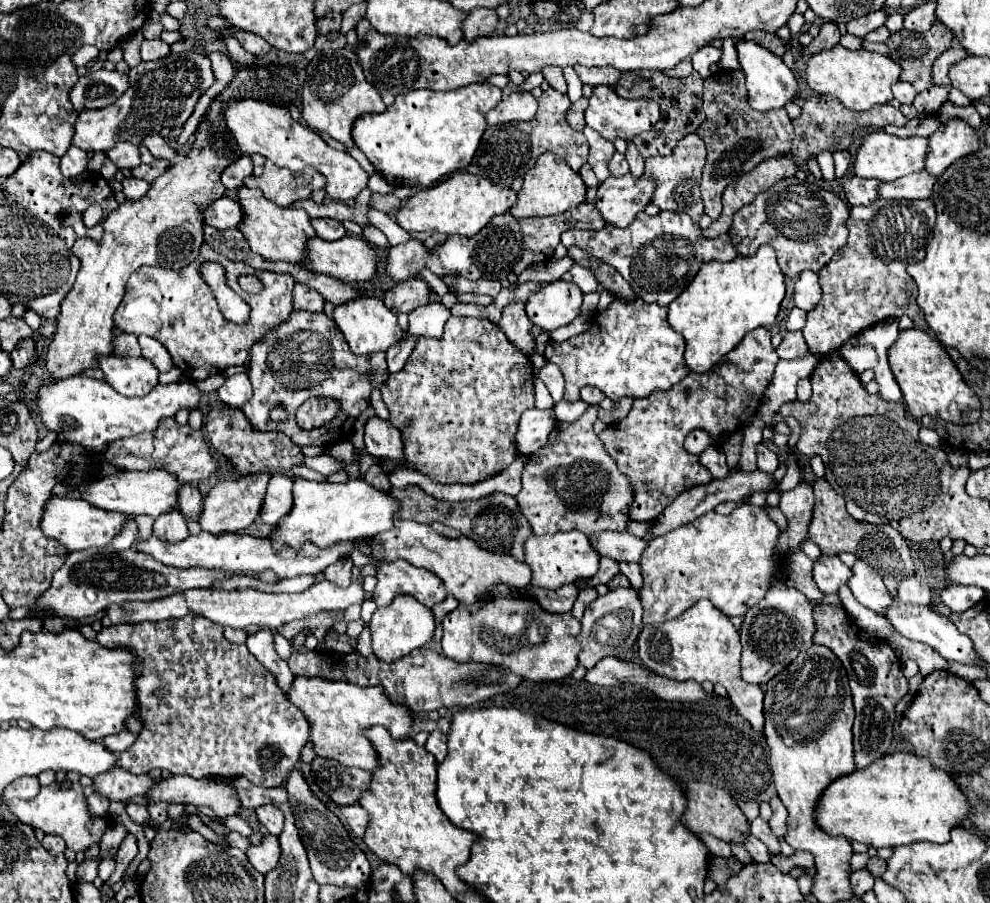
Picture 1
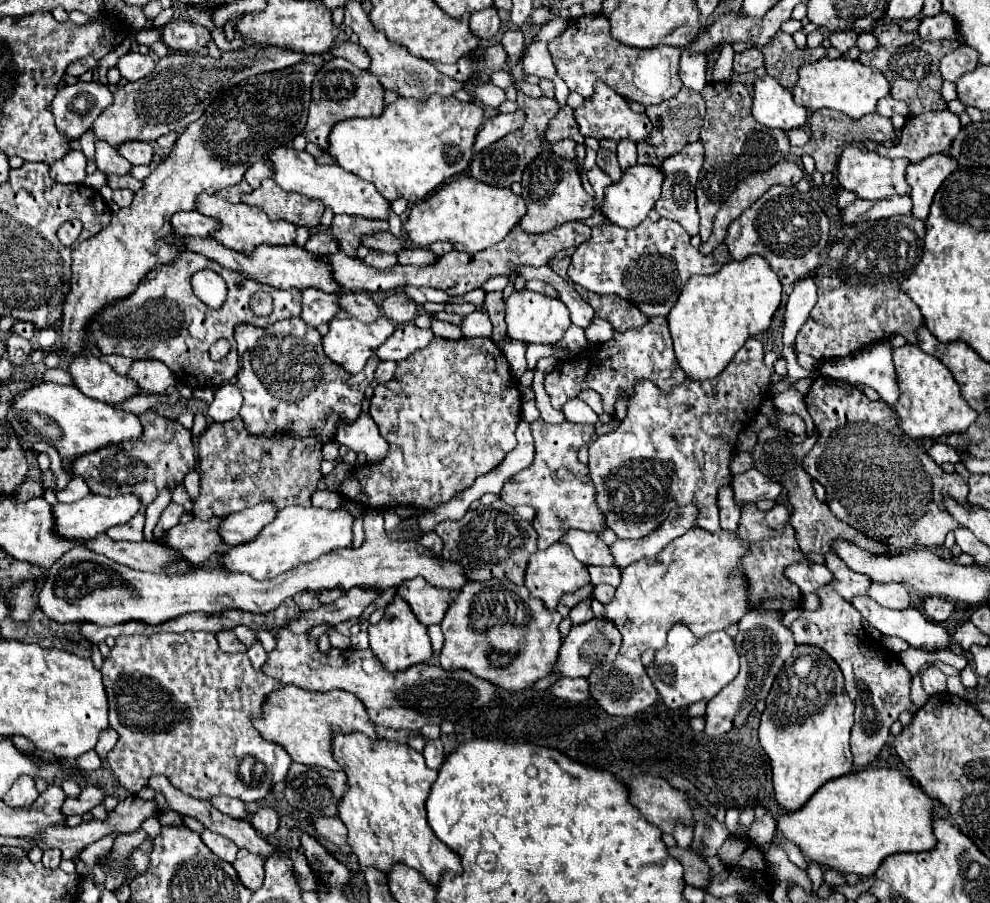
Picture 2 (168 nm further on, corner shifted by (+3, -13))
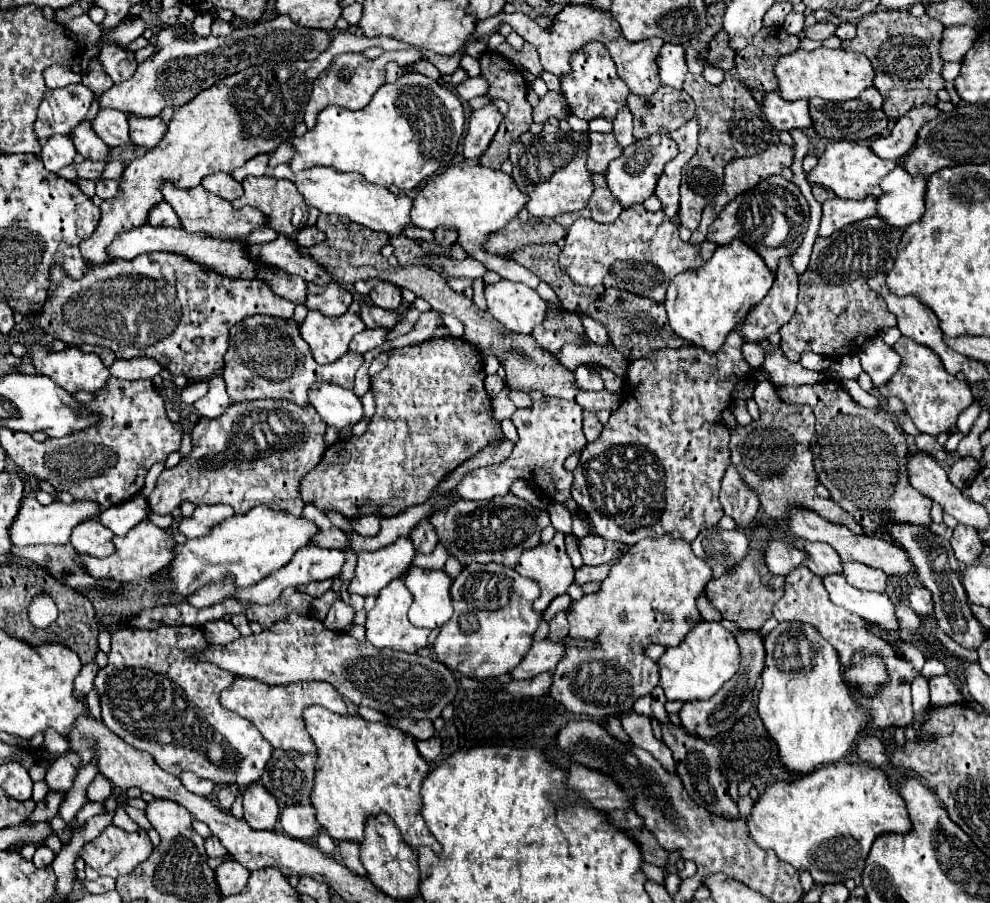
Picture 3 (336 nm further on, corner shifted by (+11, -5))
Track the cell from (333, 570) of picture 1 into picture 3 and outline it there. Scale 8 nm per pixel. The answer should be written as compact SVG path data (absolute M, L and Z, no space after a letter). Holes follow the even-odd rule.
M332 580L312 582L312 584L306 584L306 586L300 586L300 590L302 590L302 592L306 592L306 594L310 594L310 596L314 596L314 598L318 598L318 596L326 594L330 588L332 588Z

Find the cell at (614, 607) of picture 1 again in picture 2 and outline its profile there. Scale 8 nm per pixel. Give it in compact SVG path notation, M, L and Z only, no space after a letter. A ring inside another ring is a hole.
M594 618L590 620L590 624L578 624L578 628L572 628L568 632L568 636L562 640L560 652L558 652L558 660L552 666L554 674L562 674L562 676L570 676L570 678L578 678L578 676L588 676L596 664L602 662L612 662L620 650L620 636L618 630L614 630L614 624L606 624L606 620L602 618Z

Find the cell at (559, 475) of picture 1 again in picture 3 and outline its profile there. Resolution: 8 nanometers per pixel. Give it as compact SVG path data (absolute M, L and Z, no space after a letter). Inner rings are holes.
M546 398L544 402L534 402L532 408L516 410L512 422L518 428L520 440L514 446L510 458L500 466L486 466L466 474L456 486L456 492L468 500L486 500L494 496L506 496L514 482L526 480L544 492L548 500L566 504L570 498L570 488L574 486L574 474L564 468L564 462L572 452L582 450L586 444L582 432L582 408L570 400Z

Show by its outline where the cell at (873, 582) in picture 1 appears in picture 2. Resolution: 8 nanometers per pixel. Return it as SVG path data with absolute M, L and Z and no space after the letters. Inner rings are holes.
M826 552L824 560L826 560L828 570L834 574L834 580L830 582L830 586L844 600L850 600L850 596L856 596L856 594L866 594L866 588L870 586L868 576L862 576L850 568L846 568L846 564L842 564L842 560L834 552Z

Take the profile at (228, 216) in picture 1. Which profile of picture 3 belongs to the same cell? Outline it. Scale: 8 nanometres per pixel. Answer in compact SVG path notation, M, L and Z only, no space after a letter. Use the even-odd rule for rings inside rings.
M160 202L156 204L150 214L148 214L148 224L150 226L174 226L174 228L182 228L182 222L178 220L178 214L170 208L170 204Z

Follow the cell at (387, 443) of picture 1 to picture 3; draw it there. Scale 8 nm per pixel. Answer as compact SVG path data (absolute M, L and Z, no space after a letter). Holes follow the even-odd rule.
M316 384L310 388L310 404L326 426L336 428L338 432L356 426L364 418L360 398L352 390L344 390L336 384Z

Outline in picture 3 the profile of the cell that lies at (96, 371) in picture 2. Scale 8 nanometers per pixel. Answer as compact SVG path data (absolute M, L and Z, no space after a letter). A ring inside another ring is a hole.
M34 344L32 358L32 364L40 374L50 376L70 394L80 390L94 394L110 378L108 368L98 360L98 356L80 352L76 346L66 346L60 352L46 352L44 344Z

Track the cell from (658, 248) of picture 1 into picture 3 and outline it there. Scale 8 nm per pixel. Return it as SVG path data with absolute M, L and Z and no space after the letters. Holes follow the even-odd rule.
M642 204L624 210L616 222L598 224L592 218L578 218L566 234L560 252L560 268L582 286L614 286L656 302L664 302L670 280L690 268L704 266L716 246L710 240L702 244L682 242L678 226L666 220L662 212L648 212Z

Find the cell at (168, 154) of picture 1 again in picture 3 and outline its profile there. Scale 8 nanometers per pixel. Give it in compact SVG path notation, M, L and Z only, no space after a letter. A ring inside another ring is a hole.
M100 110L92 120L92 128L104 140L106 146L118 148L130 144L130 130L126 114L118 110Z

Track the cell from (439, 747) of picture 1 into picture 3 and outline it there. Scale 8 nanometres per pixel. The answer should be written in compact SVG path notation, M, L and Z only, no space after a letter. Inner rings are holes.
M432 736L432 738L428 738L428 740L420 740L420 742L416 742L416 748L418 748L418 752L428 760L428 762L432 762L438 754L440 754L440 738L436 738L436 736Z

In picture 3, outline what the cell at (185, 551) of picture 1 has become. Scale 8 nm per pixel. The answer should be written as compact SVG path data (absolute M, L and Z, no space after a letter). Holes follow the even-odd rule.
M98 520L92 522L82 522L78 524L78 528L74 528L70 542L74 544L74 548L80 554L90 554L90 556L110 556L110 552L114 552L114 542L112 542L114 534L104 528Z

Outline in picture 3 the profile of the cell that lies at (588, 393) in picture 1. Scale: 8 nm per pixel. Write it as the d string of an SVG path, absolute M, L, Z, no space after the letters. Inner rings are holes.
M578 366L576 372L574 372L574 376L576 376L578 388L582 388L582 390L594 390L594 392L598 392L598 390L604 388L602 378L596 372L590 372L586 366Z

